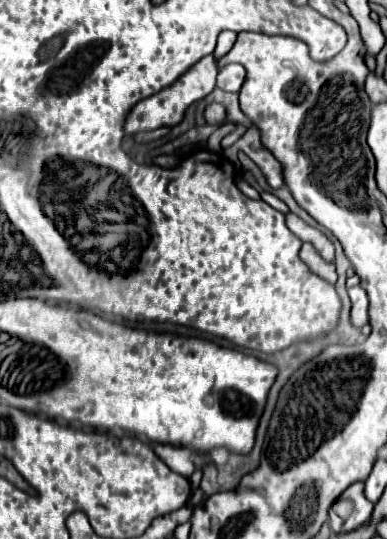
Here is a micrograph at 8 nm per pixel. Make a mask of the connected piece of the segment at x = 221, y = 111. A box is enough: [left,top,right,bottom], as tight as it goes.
[205,103,227,125]

